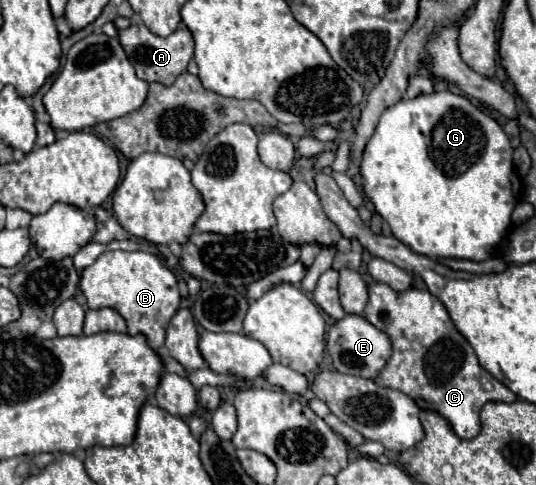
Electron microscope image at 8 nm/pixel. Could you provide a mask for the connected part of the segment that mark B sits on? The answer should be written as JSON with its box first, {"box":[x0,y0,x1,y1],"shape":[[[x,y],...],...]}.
{"box":[80,251,180,349],"shape":[[[106,251],[90,267],[82,271],[80,289],[86,295],[90,309],[112,307],[116,309],[126,325],[128,335],[144,333],[152,349],[164,345],[164,333],[170,317],[176,313],[180,293],[174,273],[152,253],[146,251]]]}

